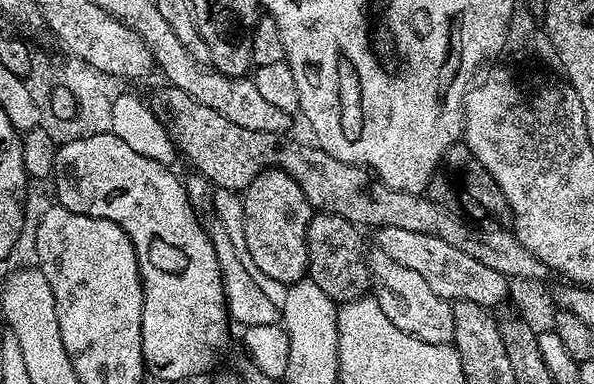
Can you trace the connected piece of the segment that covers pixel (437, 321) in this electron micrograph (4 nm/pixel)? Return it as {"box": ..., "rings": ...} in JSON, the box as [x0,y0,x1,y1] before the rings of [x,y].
{"box":[367,249,453,343],"rings":[[[380,249],[367,255],[367,267],[371,270],[370,290],[373,297],[385,309],[385,317],[405,333],[430,343],[451,343],[453,333],[453,309],[451,303],[433,293],[425,277],[413,269],[407,269],[401,261],[395,261],[389,253]]]}

